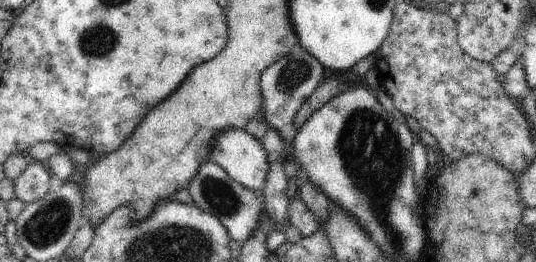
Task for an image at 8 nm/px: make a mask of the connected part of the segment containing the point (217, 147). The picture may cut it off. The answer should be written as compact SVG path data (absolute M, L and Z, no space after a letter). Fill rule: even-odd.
M241 128L223 130L213 137L208 160L219 165L237 183L252 190L262 190L269 156L261 142Z

